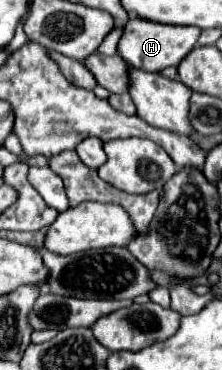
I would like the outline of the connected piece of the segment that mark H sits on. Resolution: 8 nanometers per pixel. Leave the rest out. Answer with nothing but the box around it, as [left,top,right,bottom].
[117,17,201,73]

